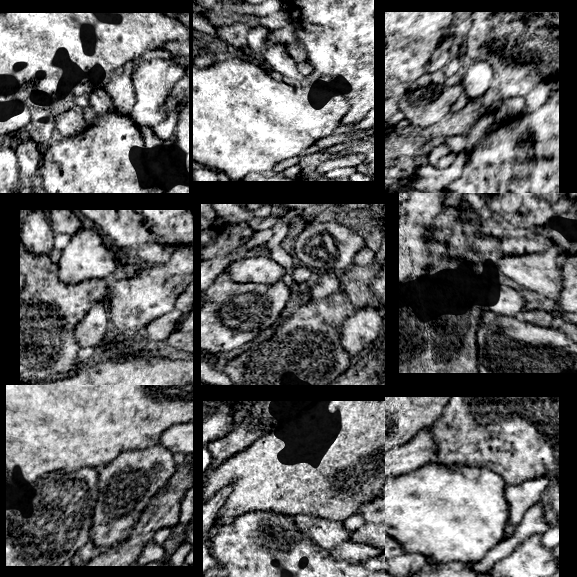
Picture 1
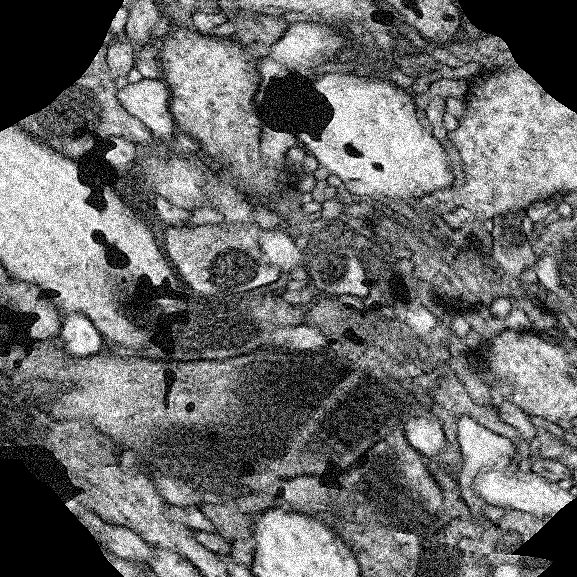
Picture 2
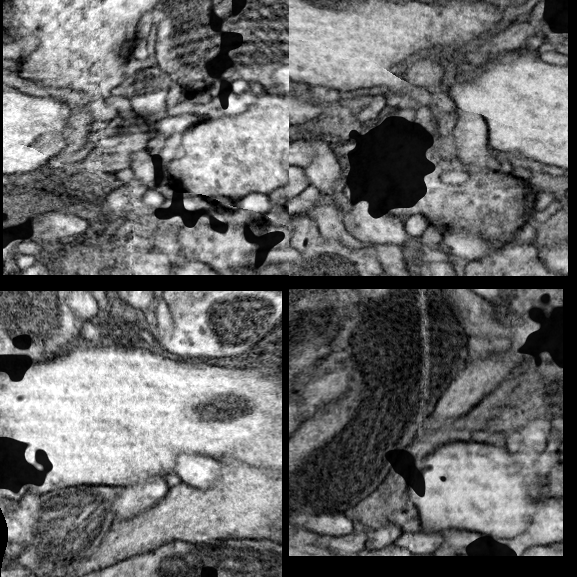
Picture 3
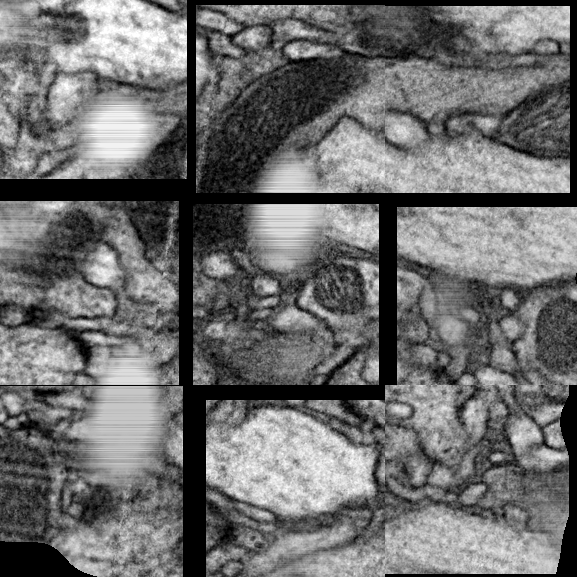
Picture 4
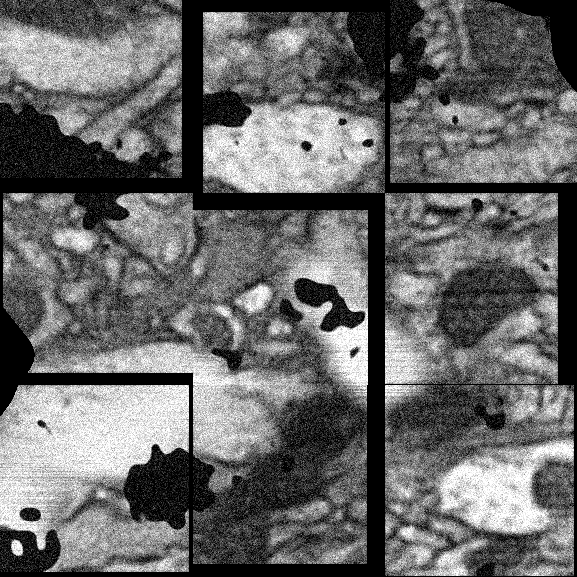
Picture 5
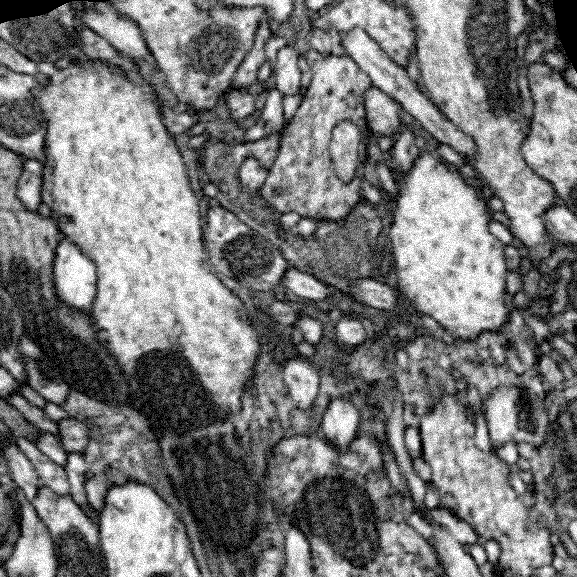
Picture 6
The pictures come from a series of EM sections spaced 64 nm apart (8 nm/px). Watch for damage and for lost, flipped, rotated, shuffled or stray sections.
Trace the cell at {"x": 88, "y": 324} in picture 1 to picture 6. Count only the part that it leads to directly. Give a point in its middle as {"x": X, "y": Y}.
{"x": 242, "y": 107}

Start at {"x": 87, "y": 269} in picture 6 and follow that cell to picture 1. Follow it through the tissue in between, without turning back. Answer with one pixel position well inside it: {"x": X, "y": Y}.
{"x": 187, "y": 438}

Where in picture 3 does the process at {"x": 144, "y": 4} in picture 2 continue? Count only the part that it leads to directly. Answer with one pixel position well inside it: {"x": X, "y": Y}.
{"x": 325, "y": 172}

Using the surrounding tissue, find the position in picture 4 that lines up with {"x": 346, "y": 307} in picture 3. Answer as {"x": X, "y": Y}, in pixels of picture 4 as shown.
{"x": 256, "y": 249}

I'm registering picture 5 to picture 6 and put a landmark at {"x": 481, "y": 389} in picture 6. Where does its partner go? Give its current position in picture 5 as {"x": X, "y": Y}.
{"x": 437, "y": 131}

